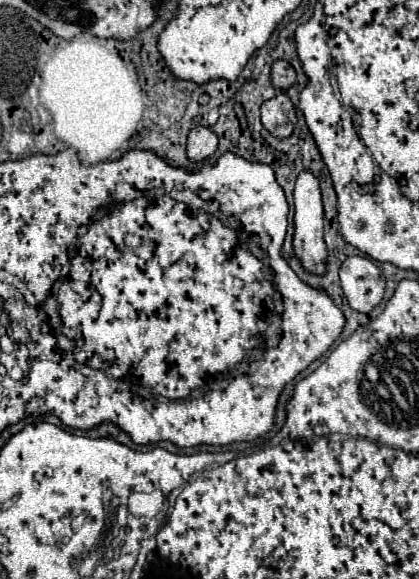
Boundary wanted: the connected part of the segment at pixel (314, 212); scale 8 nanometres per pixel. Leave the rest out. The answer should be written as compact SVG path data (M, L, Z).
M304 169L296 179L294 189L294 251L302 261L304 269L322 273L322 263L326 263L326 245L322 239L324 209L320 183L312 171Z

